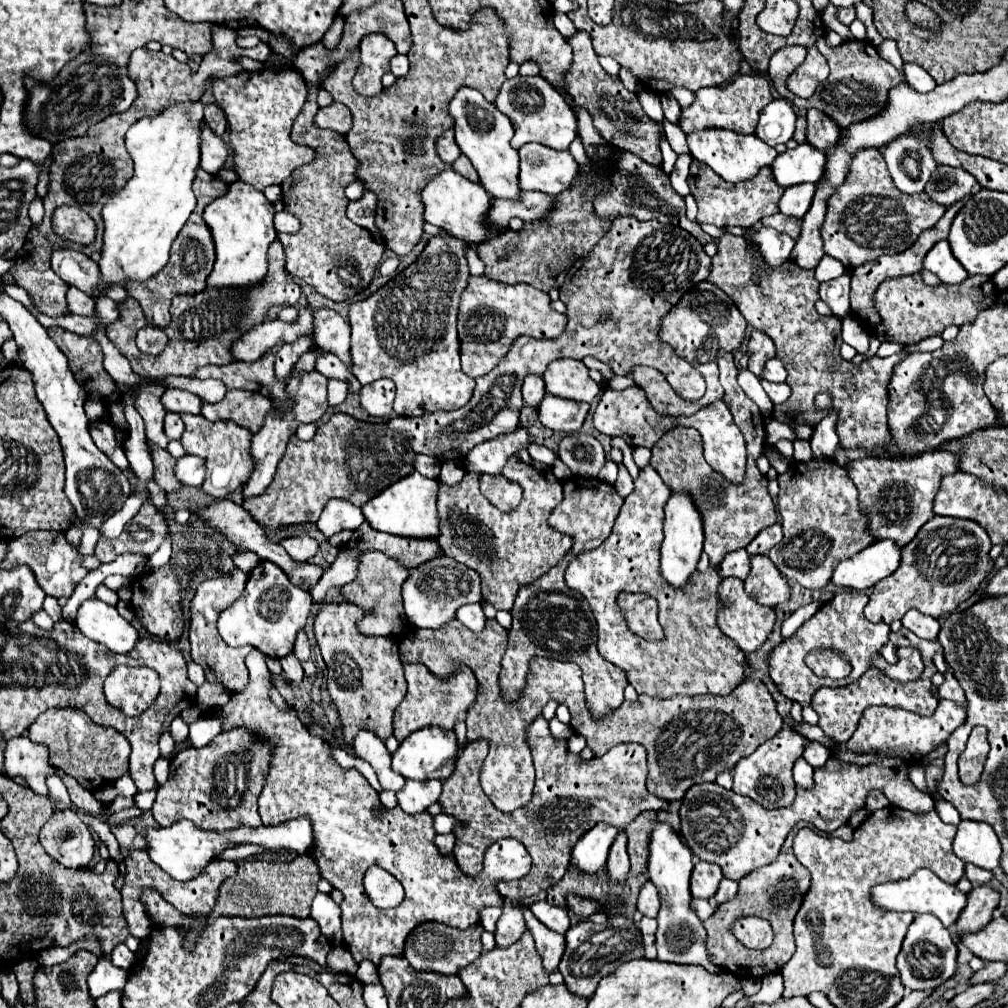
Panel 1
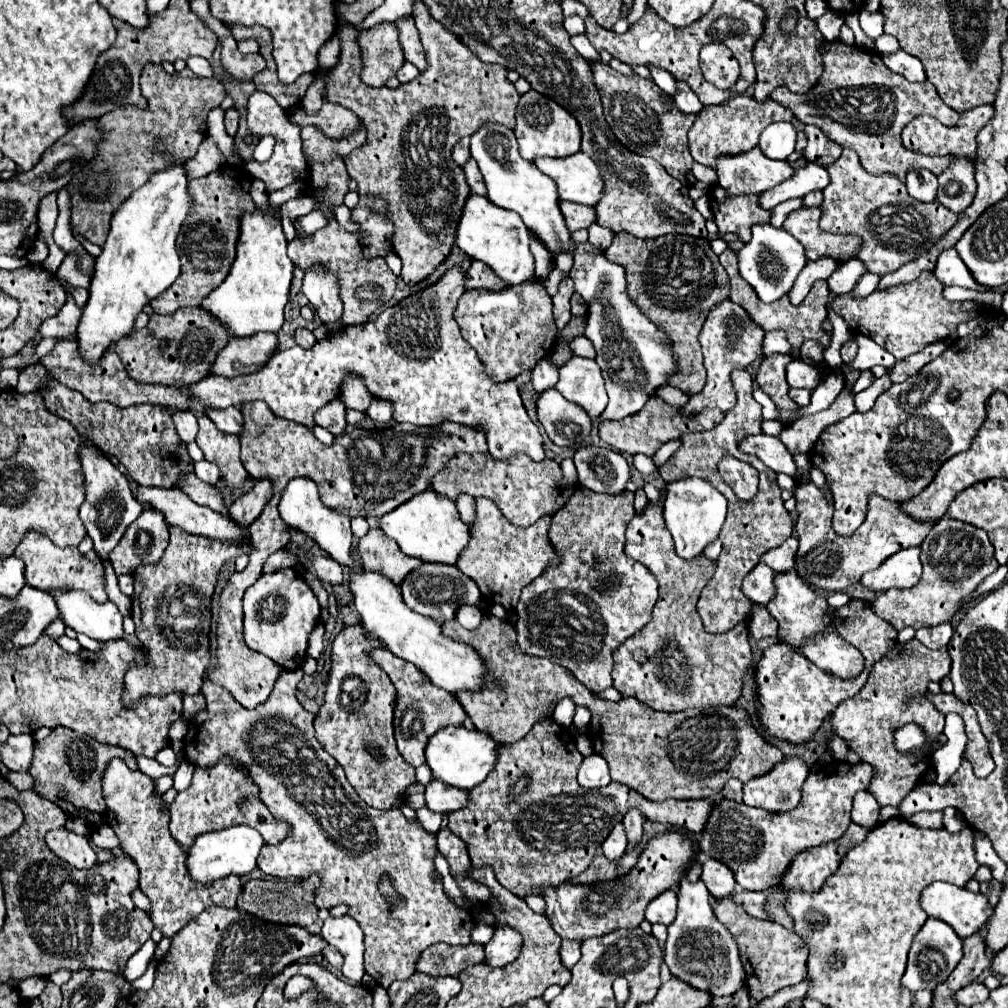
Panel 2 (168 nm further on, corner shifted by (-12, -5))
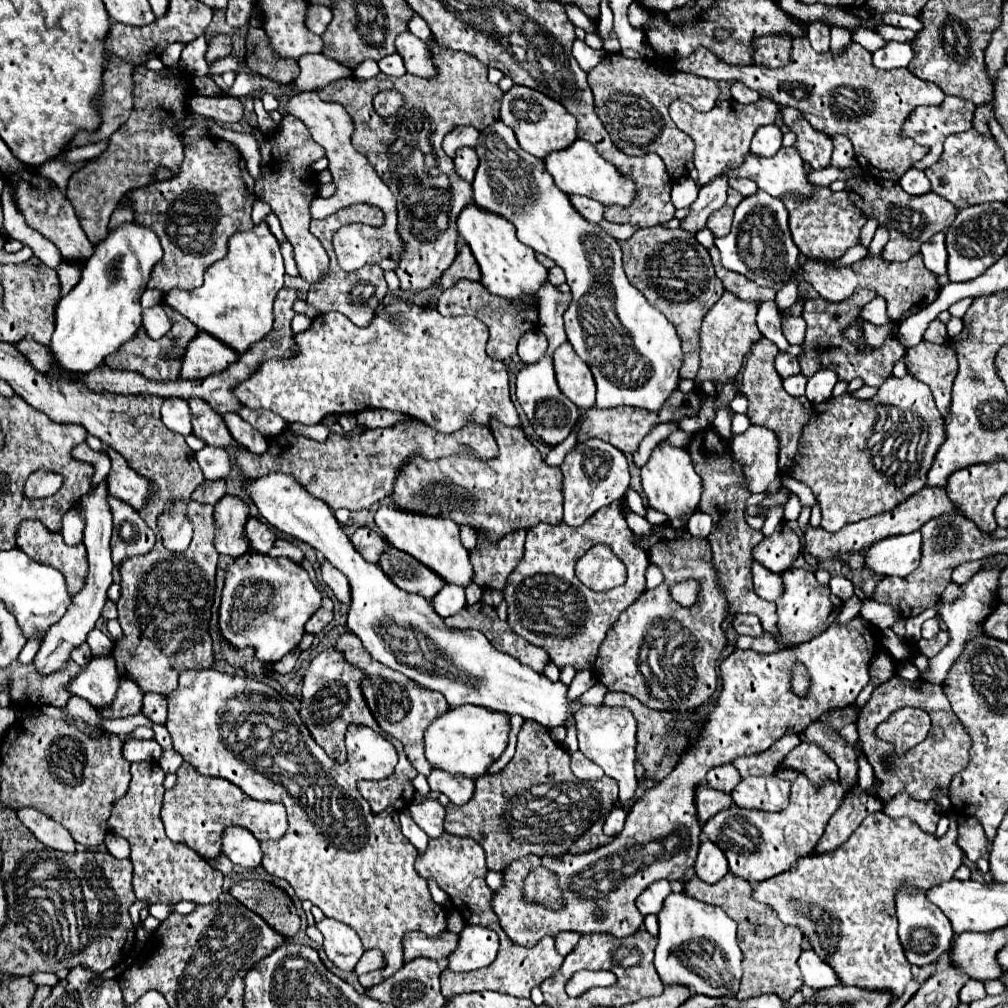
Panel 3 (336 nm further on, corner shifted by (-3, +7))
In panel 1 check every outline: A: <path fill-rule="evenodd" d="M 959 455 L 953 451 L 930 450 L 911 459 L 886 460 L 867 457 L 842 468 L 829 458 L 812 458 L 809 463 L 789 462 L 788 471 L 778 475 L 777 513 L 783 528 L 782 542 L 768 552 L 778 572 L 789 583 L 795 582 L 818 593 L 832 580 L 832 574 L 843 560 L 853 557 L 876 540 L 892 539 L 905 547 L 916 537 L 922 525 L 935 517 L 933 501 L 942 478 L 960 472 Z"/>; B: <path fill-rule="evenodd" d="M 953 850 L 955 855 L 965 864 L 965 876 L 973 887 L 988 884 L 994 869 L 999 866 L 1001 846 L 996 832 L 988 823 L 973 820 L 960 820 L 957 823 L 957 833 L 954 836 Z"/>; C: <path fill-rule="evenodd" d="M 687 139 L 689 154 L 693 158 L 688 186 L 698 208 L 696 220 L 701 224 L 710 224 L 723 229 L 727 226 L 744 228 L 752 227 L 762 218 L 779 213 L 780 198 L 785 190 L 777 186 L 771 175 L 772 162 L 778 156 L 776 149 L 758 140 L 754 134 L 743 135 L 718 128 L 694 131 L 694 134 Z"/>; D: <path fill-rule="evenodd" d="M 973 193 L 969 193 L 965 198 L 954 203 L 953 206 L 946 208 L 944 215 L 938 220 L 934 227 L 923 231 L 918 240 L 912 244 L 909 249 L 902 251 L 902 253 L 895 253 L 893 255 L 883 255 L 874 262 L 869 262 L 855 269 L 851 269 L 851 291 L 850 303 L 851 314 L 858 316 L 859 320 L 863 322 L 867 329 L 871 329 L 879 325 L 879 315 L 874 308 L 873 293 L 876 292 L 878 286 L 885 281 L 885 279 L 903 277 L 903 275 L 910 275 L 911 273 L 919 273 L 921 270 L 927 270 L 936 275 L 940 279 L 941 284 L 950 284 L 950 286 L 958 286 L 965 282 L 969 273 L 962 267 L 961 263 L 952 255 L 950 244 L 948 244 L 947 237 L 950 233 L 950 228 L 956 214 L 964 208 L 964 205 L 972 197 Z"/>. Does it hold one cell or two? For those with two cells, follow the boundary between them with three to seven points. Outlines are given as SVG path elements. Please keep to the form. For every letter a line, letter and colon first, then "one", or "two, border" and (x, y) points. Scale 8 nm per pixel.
A: two, border (845, 468), (849, 478), (857, 488), (860, 509), (868, 518), (868, 530), (877, 539)
B: two, border (965, 864), (972, 862), (991, 872)
C: two, border (693, 160), (703, 162), (719, 176), (733, 184), (751, 178), (765, 166), (770, 167)
D: two, border (946, 240), (940, 240), (925, 255), (922, 262), (923, 269)

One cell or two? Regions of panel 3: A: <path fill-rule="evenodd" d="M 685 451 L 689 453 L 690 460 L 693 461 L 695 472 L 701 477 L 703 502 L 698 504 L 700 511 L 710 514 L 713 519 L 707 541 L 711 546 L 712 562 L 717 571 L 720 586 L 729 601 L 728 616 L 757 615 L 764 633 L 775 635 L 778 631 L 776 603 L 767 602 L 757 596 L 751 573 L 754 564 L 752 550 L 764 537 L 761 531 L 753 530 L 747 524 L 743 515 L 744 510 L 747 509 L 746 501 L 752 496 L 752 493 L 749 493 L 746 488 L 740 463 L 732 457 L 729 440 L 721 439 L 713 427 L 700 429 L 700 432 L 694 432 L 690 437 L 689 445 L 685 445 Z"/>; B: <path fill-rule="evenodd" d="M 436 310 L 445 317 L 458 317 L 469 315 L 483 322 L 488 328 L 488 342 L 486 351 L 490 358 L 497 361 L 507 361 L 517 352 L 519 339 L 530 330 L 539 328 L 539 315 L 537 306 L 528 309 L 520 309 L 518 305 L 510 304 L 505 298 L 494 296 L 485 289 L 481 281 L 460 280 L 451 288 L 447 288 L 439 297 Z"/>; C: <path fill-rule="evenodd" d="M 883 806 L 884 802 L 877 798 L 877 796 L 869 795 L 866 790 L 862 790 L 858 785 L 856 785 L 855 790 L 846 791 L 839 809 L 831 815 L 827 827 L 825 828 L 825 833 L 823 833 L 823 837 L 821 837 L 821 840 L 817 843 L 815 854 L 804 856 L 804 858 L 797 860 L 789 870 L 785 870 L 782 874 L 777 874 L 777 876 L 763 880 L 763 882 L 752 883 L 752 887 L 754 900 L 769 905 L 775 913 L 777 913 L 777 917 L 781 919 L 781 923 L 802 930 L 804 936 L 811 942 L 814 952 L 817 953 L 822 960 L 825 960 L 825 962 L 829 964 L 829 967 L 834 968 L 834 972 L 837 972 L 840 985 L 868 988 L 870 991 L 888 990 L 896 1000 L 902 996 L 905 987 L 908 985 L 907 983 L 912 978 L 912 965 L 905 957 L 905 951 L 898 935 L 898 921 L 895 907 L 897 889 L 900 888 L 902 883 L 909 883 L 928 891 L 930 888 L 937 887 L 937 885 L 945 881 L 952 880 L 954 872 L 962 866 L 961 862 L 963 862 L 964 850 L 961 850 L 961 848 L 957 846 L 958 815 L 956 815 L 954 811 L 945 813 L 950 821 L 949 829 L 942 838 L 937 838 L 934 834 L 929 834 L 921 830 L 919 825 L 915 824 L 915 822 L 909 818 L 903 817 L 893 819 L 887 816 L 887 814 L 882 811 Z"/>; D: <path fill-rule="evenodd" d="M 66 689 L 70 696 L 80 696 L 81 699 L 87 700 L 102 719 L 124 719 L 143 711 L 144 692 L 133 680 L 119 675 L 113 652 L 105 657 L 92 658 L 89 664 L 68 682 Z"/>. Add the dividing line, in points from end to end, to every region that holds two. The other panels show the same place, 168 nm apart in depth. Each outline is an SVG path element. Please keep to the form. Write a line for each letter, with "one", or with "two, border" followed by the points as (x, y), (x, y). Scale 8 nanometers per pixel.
A: one
B: one
C: two, border (881, 811), (871, 813), (836, 848), (815, 854)
D: two, border (121, 677), (112, 701), (107, 707), (98, 711)

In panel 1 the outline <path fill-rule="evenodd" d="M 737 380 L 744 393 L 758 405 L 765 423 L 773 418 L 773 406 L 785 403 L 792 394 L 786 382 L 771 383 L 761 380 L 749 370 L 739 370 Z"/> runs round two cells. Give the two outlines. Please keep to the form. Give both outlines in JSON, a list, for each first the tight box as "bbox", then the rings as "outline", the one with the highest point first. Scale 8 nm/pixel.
[{"bbox":[737,370,773,423],"outline":[[[739,370],[739,375],[737,377],[738,385],[742,387],[744,393],[756,405],[761,411],[764,422],[767,423],[773,418],[773,404],[770,397],[766,396],[764,388],[762,388],[761,379],[753,375],[749,370],[741,371]]]},{"bbox":[761,380,792,405],"outline":[[[761,380],[761,384],[766,396],[770,397],[773,405],[785,403],[792,394],[792,390],[786,382],[771,383],[770,381]]]}]

